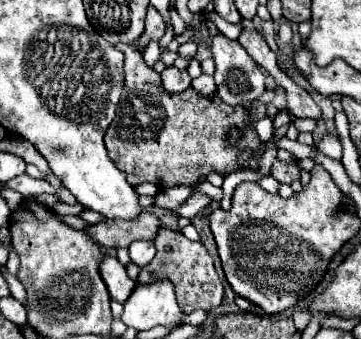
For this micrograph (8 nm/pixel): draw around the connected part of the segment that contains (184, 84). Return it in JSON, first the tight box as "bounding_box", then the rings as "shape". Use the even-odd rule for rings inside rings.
{"bounding_box":[161,67,191,93],"shape":[[[177,67],[163,69],[161,81],[163,81],[163,89],[167,93],[181,93],[181,91],[185,91],[191,85],[189,73],[185,69],[177,69]]]}

